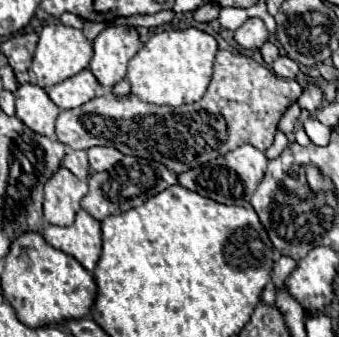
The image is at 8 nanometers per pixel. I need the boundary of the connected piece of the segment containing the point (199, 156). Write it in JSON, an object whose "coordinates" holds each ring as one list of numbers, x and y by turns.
{"coordinates":[[219,50,213,64,211,84,201,100,173,108,141,102,133,94,123,98,107,92,79,108,61,112,55,134,59,142,75,150,113,146,121,150,121,154,163,162,171,172,181,174,243,144,251,144,265,152,273,144,281,114,289,104,297,102,301,92,303,86,299,82,275,76,253,58]]}

